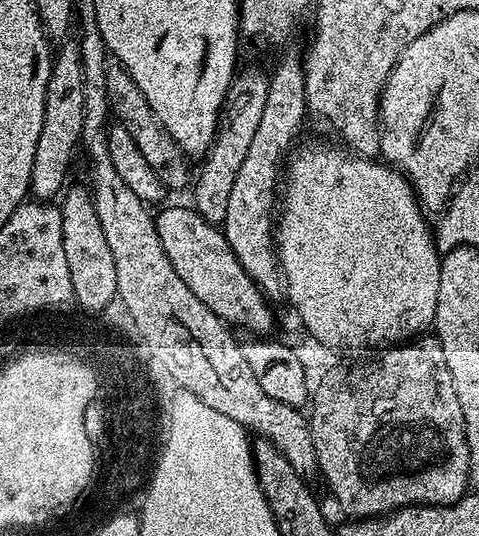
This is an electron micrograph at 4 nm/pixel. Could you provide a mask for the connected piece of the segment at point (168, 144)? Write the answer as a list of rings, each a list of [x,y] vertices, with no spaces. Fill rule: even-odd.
[[[110,66],[106,69],[106,103],[113,119],[128,134],[132,134],[132,142],[136,142],[136,150],[144,154],[144,162],[152,166],[158,173],[159,180],[167,189],[182,188],[191,183],[192,172],[187,157],[178,148],[178,144],[166,133],[162,123],[154,116],[152,106],[148,106],[148,98],[144,98],[144,93],[140,91],[140,86],[126,73],[126,69],[121,66]]]

